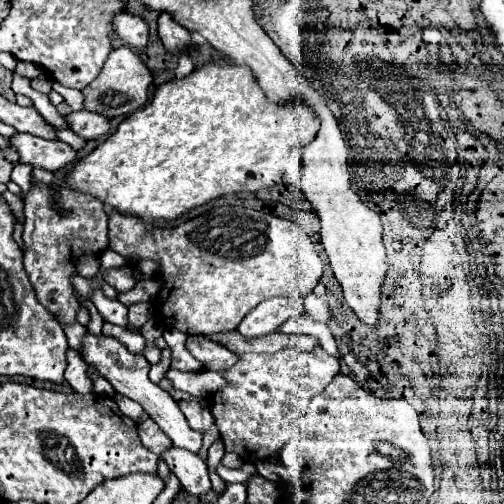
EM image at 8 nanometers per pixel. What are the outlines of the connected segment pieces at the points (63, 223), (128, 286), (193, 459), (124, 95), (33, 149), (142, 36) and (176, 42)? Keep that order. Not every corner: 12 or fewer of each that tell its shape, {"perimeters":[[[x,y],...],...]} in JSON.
{"perimeters":[[[30,180],[24,268],[60,324],[76,324],[70,276],[108,250],[98,198]],[[112,268],[104,272],[104,280],[116,292],[134,288],[132,268]],[[174,446],[164,452],[168,468],[188,494],[212,490],[200,456]],[[116,48],[82,90],[106,118],[148,102],[152,74],[132,48]],[[14,134],[20,162],[52,172],[66,168],[76,150],[60,140]],[[122,12],[114,18],[116,36],[132,48],[148,42],[142,16]],[[168,12],[158,18],[158,34],[168,52],[192,46],[190,32]]]}

